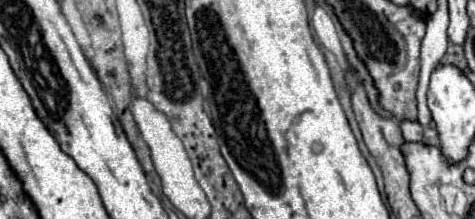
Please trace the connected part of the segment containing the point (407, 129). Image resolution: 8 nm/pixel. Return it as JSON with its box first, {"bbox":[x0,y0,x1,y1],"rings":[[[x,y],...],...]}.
{"bbox":[399,121,423,142],"rings":[[[402,121],[399,125],[406,142],[423,140],[423,126],[418,121]]]}

